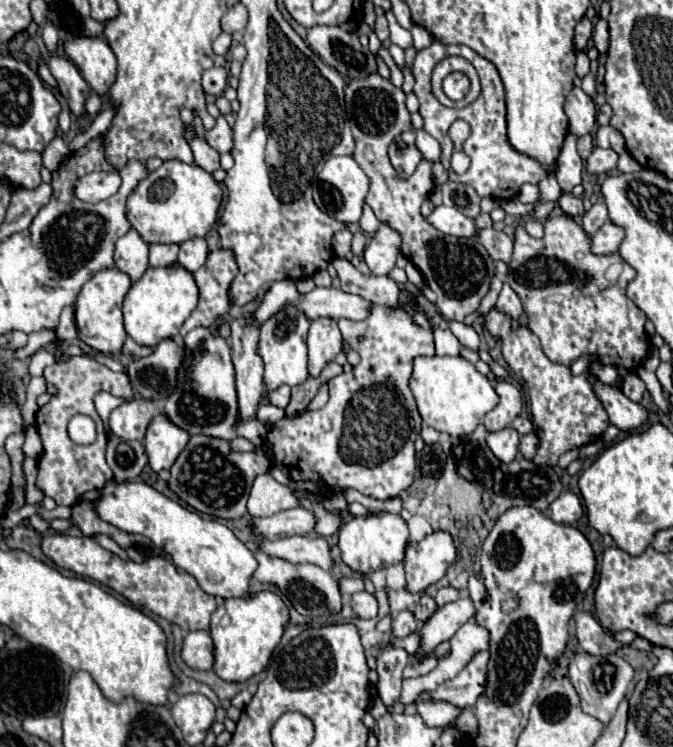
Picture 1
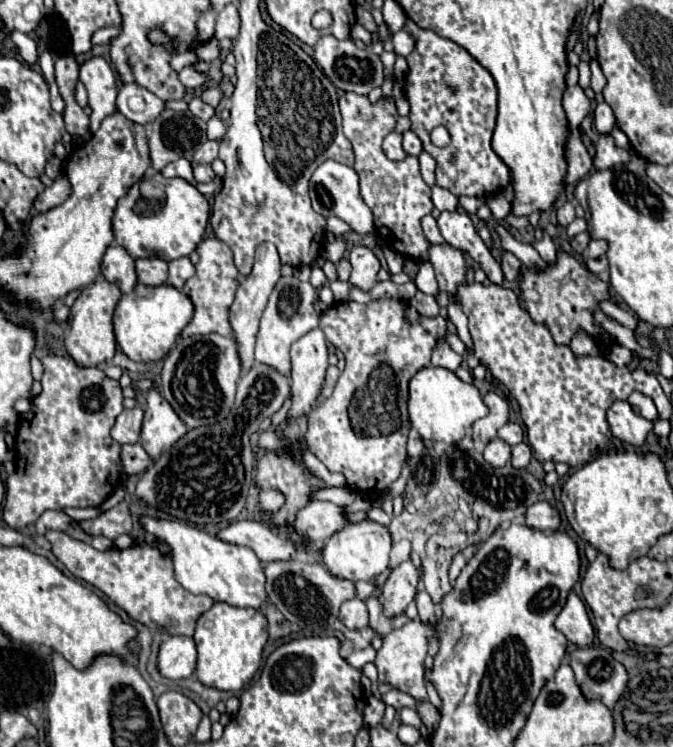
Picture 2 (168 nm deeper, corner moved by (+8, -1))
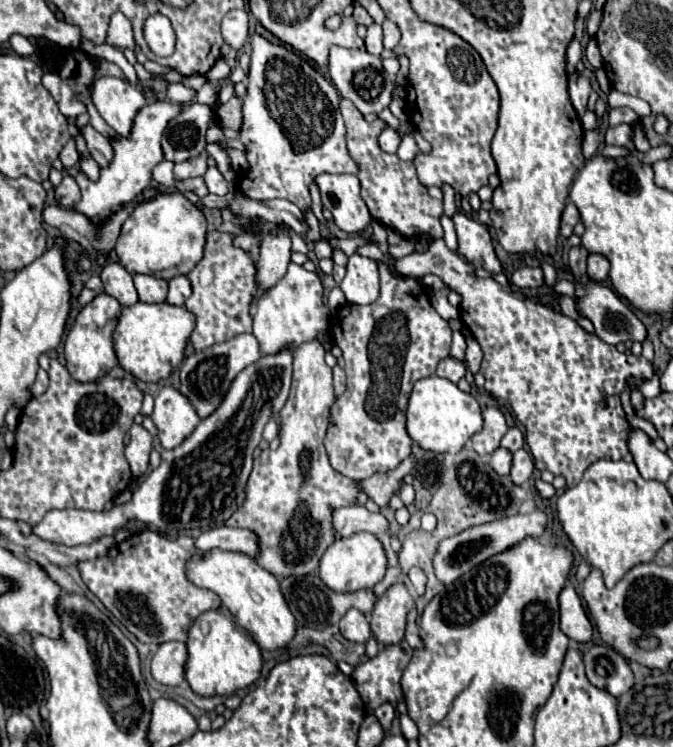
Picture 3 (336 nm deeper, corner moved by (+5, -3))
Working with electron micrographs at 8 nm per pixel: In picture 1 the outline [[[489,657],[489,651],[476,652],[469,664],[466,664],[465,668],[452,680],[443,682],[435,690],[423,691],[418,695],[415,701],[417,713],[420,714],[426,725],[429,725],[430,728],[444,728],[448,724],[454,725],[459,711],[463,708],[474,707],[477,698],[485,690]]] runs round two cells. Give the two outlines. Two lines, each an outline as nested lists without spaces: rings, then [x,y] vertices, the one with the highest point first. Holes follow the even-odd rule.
[[[489,651],[476,652],[457,676],[443,682],[435,690],[421,692],[416,701],[449,702],[461,709],[473,708],[485,690],[489,657]]]
[[[415,701],[417,713],[420,714],[430,728],[444,728],[448,724],[454,725],[461,708],[449,702]]]

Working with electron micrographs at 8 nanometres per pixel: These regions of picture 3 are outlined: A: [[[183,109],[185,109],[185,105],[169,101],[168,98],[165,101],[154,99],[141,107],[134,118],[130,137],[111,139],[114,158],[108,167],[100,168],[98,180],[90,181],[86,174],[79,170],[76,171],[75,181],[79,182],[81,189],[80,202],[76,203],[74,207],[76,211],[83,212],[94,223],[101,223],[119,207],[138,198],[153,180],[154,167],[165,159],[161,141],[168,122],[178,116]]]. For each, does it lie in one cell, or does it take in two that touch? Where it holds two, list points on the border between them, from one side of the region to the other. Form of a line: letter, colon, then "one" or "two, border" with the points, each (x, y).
A: one

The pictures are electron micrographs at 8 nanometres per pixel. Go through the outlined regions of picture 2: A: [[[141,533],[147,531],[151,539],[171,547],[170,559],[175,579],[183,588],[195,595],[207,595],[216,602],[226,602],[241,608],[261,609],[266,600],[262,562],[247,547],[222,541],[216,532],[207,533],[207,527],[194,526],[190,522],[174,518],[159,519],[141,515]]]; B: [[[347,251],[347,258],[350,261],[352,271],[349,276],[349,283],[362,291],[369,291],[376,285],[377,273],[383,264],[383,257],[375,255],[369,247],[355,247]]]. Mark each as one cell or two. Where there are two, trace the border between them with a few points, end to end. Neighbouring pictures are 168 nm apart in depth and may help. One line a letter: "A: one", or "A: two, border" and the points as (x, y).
A: one
B: one

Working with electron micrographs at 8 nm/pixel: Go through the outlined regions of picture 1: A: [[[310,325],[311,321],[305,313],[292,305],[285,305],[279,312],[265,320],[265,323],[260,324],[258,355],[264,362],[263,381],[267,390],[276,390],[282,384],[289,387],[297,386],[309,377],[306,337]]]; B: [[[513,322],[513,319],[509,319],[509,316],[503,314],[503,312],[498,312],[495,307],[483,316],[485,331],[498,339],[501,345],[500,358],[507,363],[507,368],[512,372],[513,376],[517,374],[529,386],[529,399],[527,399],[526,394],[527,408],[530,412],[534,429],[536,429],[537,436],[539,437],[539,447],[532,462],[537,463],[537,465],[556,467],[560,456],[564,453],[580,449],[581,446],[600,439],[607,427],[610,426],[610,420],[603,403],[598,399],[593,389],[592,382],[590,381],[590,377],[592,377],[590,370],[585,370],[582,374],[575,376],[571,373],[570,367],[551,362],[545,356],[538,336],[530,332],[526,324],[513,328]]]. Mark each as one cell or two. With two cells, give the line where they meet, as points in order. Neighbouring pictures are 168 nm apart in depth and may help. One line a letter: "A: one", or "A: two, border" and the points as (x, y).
A: one
B: one

